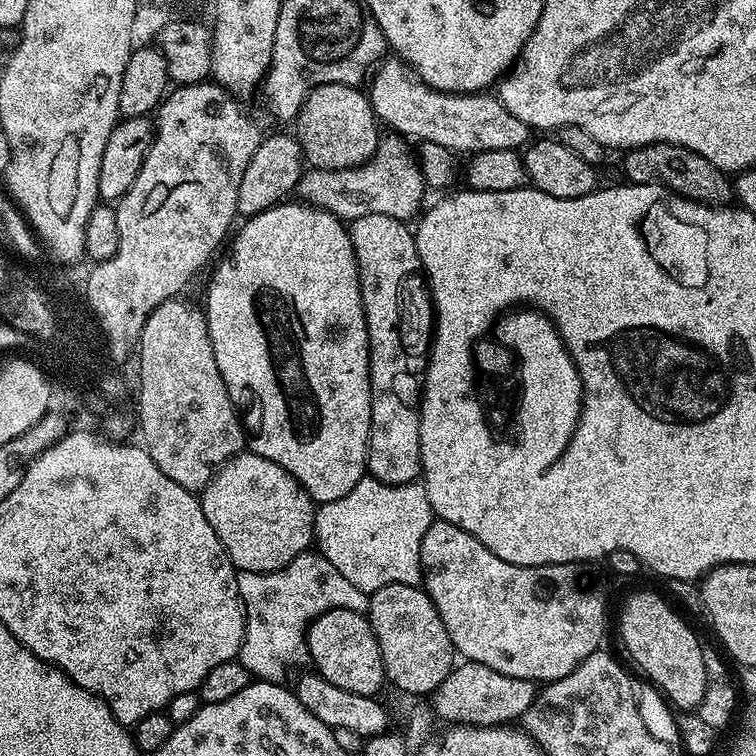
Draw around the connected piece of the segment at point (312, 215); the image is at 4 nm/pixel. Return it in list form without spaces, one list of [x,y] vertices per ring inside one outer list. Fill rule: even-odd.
[[[281,202],[272,208],[262,210],[258,214],[247,217],[243,221],[244,225],[235,233],[236,241],[232,245],[227,245],[228,253],[224,257],[221,255],[215,261],[216,269],[212,272],[212,277],[208,280],[208,304],[206,303],[206,315],[208,317],[208,333],[212,339],[214,346],[214,362],[218,362],[218,370],[222,374],[222,378],[228,387],[228,393],[233,404],[236,405],[239,415],[242,417],[242,423],[246,433],[246,444],[251,451],[256,452],[262,458],[266,458],[270,462],[274,462],[278,466],[282,466],[282,470],[286,470],[299,482],[304,489],[312,495],[313,501],[317,505],[326,502],[334,502],[334,498],[342,498],[346,494],[350,494],[350,490],[354,490],[354,486],[358,486],[358,482],[366,475],[366,465],[368,462],[368,435],[370,434],[370,414],[372,413],[372,391],[370,390],[370,358],[368,357],[368,335],[366,334],[366,314],[362,306],[362,290],[360,289],[360,279],[358,278],[358,266],[356,265],[356,255],[354,254],[354,246],[352,245],[352,233],[349,225],[345,221],[340,220],[334,214],[330,214],[326,210],[316,208],[312,204],[303,202],[295,202],[296,204],[288,204],[289,202]]]

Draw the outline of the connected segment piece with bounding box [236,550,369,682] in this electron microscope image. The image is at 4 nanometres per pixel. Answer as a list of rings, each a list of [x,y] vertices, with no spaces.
[[[316,550],[302,553],[285,568],[273,572],[240,572],[236,581],[246,614],[244,641],[238,659],[242,666],[246,666],[249,675],[260,682],[287,681],[287,676],[293,675],[292,667],[308,660],[308,628],[326,610],[345,608],[363,613],[368,610],[369,593],[358,590],[358,586],[342,578],[342,574],[338,574],[338,570],[334,570],[334,566],[330,566],[330,562]]]

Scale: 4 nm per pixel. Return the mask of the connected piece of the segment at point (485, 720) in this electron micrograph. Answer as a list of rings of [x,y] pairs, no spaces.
[[[464,660],[456,667],[431,693],[430,705],[435,715],[452,726],[471,726],[473,728],[495,728],[508,726],[519,721],[530,710],[534,702],[537,685],[526,678],[510,678],[506,674],[498,674],[498,670],[490,670],[490,666],[482,666],[473,660]]]

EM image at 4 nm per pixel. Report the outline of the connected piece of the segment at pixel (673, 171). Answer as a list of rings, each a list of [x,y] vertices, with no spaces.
[[[647,144],[641,148],[630,148],[623,153],[624,176],[623,179],[629,184],[661,184],[669,192],[685,196],[687,200],[698,200],[713,206],[724,206],[733,199],[734,188],[729,177],[715,168],[709,160],[696,156],[694,150],[683,148],[677,144]]]

